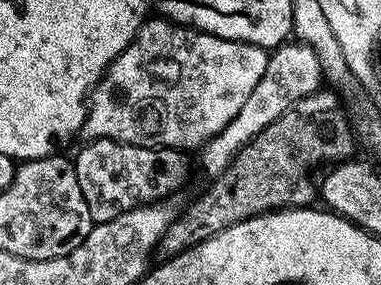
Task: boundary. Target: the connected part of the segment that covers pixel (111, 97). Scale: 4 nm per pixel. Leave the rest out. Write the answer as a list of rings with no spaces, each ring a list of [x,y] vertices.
[[[162,16],[148,17],[135,38],[119,53],[103,78],[93,87],[87,104],[87,119],[81,134],[84,139],[108,138],[134,146],[156,148],[202,148],[211,138],[216,138],[241,112],[245,100],[265,76],[268,51],[248,42],[229,40],[206,34],[193,26],[181,26]]]

